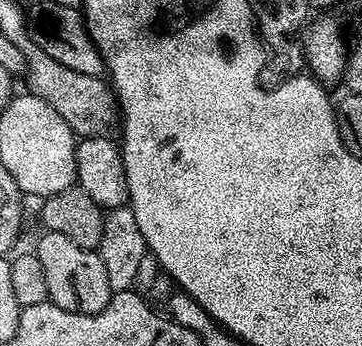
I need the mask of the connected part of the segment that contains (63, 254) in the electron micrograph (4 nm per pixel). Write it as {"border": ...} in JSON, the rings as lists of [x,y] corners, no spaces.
{"border":[[[49,231],[41,235],[43,237],[38,241],[36,252],[44,266],[44,275],[48,278],[48,295],[53,305],[73,313],[99,313],[105,309],[112,290],[101,252],[80,247],[80,243],[72,243],[68,235]]]}

